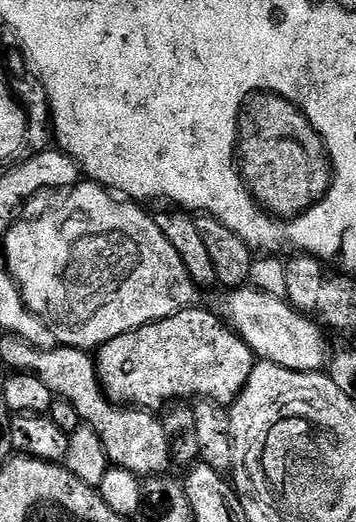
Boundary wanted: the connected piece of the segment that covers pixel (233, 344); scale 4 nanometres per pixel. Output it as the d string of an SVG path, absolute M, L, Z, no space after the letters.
M196 305L173 313L164 319L158 319L152 323L146 323L143 327L133 329L129 333L121 333L121 337L113 337L113 341L103 344L98 348L97 354L94 356L95 368L99 371L99 384L103 386L103 391L112 403L126 405L131 409L163 409L168 405L174 404L176 401L195 401L195 400L214 400L218 404L230 405L234 403L235 398L241 393L241 389L245 389L245 381L249 381L249 373L253 373L256 365L255 352L249 349L249 345L245 345L245 341L240 335L235 334L230 326L214 310L202 311L202 306Z

